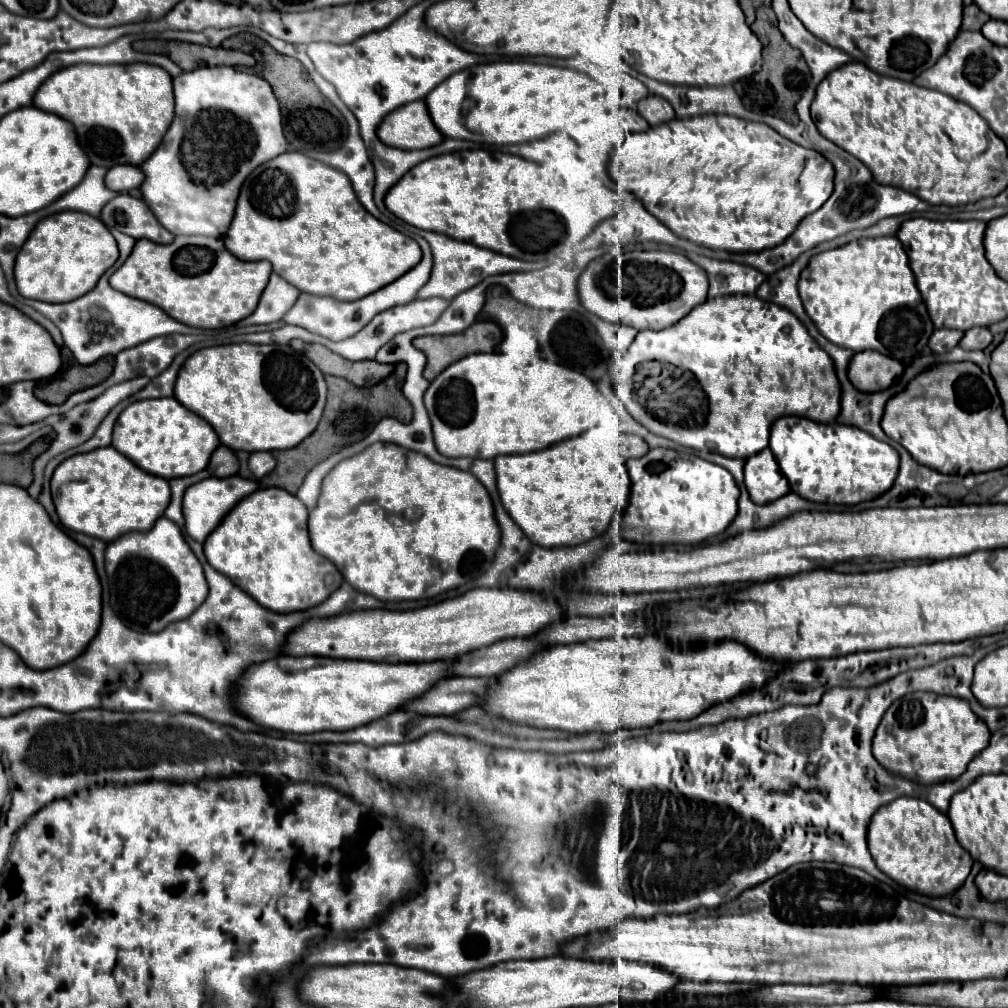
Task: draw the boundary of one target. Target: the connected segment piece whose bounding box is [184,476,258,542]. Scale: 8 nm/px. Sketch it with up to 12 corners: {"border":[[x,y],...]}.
{"border":[[206,478],[184,494],[186,532],[204,542],[256,480]]}

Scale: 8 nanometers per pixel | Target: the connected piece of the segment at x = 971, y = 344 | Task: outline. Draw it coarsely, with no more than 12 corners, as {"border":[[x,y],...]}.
{"border":[[970,328],[962,348],[984,350],[992,342],[988,328]]}

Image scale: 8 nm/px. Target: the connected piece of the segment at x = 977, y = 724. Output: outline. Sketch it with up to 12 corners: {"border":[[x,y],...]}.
{"border":[[912,692],[886,710],[872,754],[930,786],[988,742],[966,700]]}

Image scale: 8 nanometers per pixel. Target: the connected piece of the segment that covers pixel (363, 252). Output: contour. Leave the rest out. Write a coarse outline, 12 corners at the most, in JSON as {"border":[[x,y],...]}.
{"border":[[284,152],[224,244],[300,292],[360,300],[422,258],[340,170]]}

